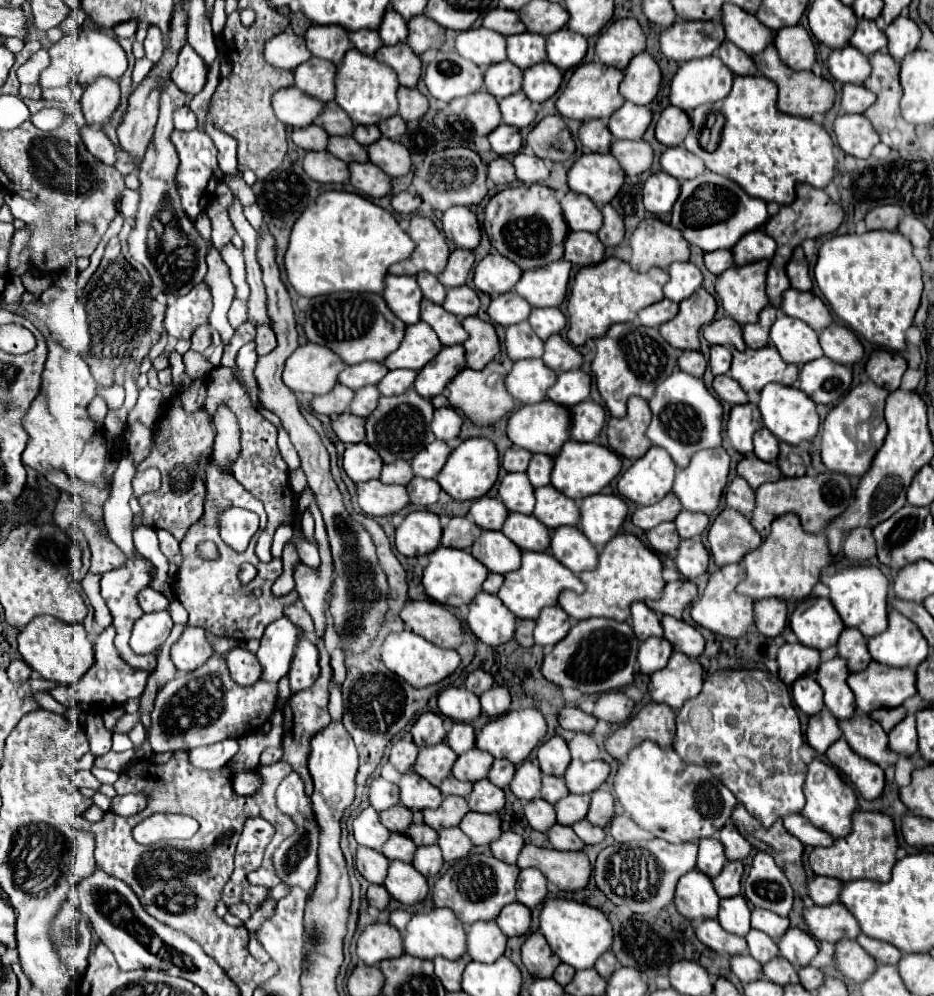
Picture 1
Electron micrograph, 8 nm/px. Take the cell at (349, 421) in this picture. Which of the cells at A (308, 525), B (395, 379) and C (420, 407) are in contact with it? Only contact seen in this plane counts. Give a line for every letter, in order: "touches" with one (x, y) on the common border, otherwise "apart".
A: apart
B: apart
C: touches (365, 429)

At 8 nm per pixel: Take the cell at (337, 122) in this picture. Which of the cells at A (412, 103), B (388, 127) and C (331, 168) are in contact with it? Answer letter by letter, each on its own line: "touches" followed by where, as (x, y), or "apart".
A: apart
B: apart
C: apart

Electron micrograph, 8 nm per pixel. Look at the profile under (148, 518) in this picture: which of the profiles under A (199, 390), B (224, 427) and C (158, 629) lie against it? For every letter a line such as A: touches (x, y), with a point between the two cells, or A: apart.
A: touches (184, 407)
B: touches (213, 443)
C: apart

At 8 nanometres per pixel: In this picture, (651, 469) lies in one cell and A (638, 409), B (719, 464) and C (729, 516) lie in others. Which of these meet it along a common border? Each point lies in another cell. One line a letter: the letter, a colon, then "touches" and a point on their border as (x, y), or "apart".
A: touches (643, 454)
B: touches (674, 479)
C: apart

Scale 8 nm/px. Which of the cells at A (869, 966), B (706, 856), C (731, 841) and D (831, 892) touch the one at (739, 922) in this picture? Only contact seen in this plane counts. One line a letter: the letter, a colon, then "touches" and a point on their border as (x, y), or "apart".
A: apart
B: apart
C: apart
D: apart

